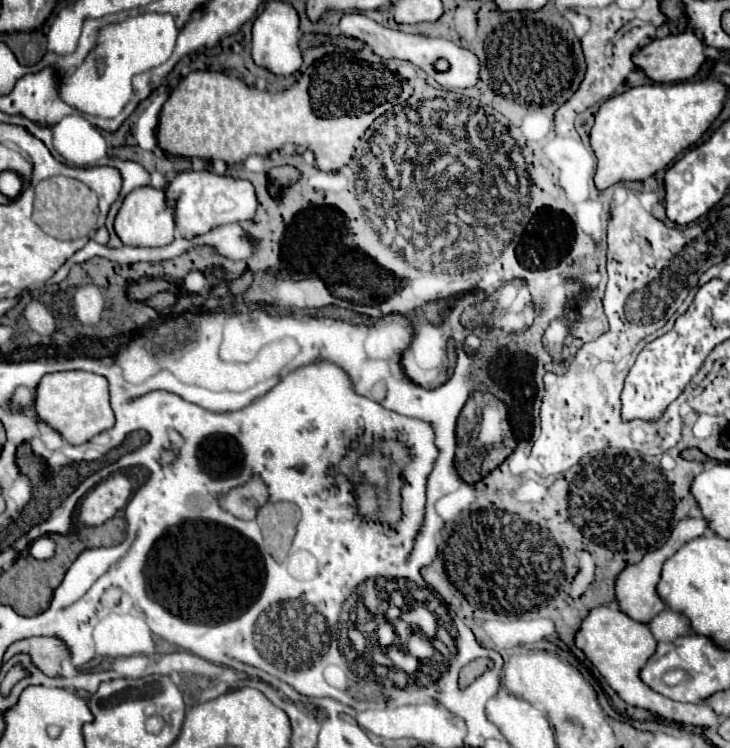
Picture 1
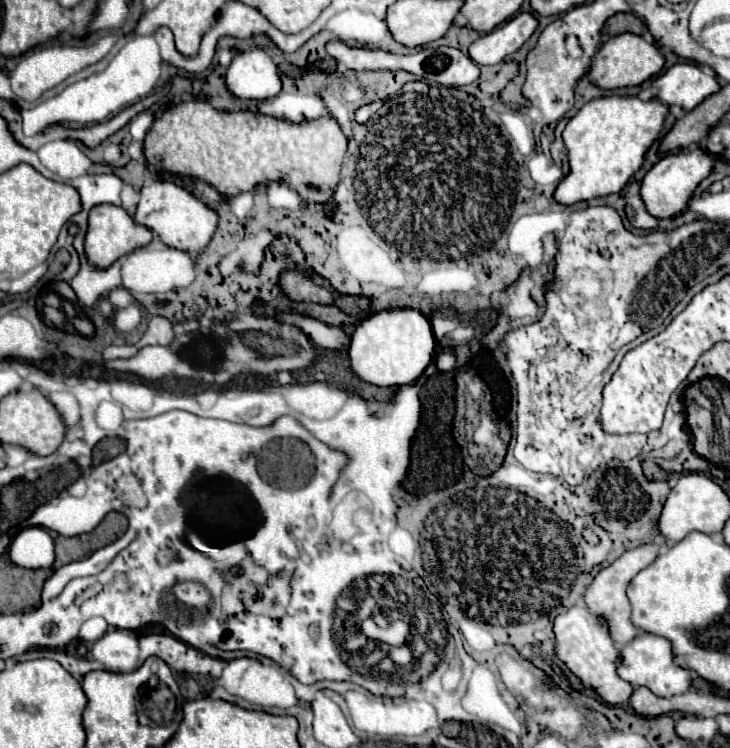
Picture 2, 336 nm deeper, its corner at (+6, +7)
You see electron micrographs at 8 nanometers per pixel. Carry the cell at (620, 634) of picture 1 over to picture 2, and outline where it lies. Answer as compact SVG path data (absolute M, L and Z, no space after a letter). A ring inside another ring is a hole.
M573 606L567 612L555 618L555 656L581 680L581 684L593 688L607 704L613 706L627 706L631 696L631 684L617 676L617 662L619 650L609 636L609 630L603 620L595 618L585 606Z

